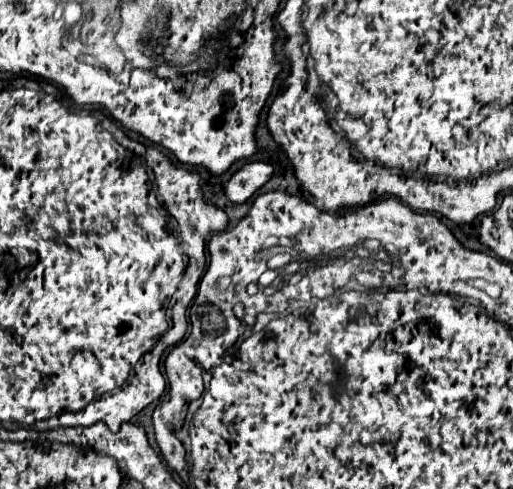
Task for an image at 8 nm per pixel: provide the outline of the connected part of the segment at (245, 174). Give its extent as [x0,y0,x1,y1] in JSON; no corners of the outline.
[226,161,274,203]

